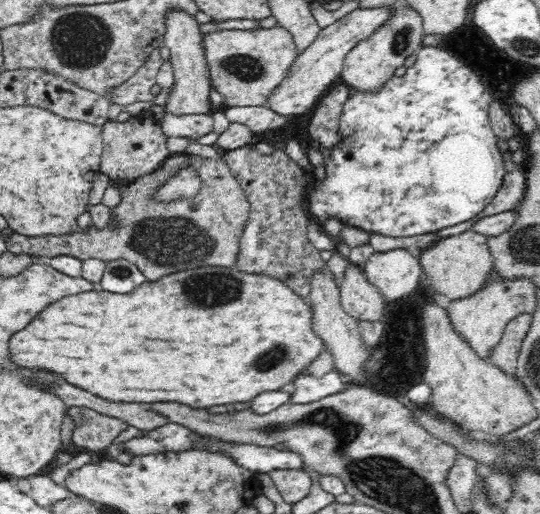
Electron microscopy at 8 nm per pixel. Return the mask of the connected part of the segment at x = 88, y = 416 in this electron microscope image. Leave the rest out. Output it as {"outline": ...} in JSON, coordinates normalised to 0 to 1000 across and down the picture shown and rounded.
{"outline":[[[157,790],[124,794],[141,819],[139,864],[167,879],[191,881],[244,829],[226,815],[183,804]]]}

